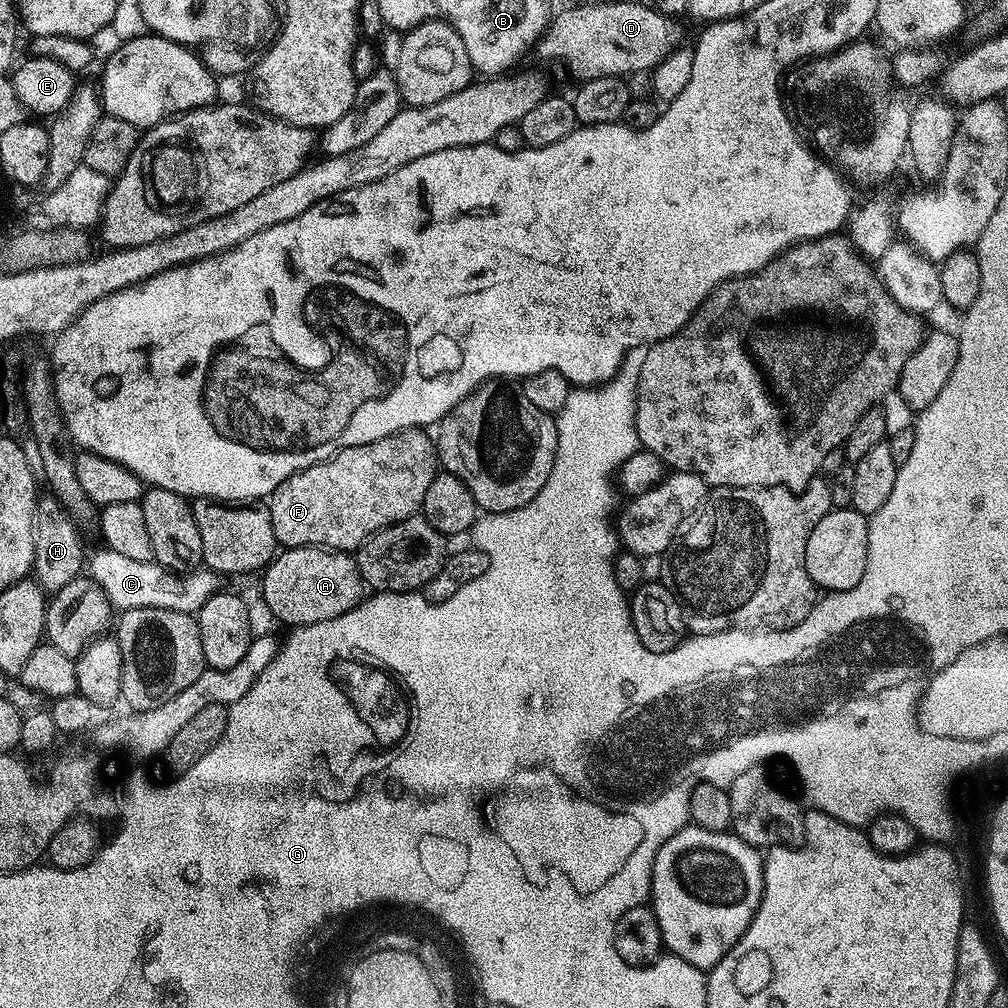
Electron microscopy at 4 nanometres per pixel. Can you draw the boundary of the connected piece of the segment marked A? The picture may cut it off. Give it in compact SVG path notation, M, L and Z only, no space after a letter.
M323 546L283 549L273 557L261 578L262 598L267 608L290 628L338 618L366 596L355 555Z

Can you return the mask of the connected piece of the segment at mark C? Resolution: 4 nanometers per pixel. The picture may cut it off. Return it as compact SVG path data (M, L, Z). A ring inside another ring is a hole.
M100 548L99 551L92 557L89 557L86 572L89 579L96 585L96 587L103 591L108 599L108 603L112 605L113 609L117 611L124 611L126 609L164 609L164 610L178 610L179 613L186 613L193 615L199 613L200 608L212 596L216 590L216 585L212 580L216 578L215 573L209 569L202 568L191 573L177 574L162 567L156 561L147 561L125 557L117 551L112 551L109 548Z

